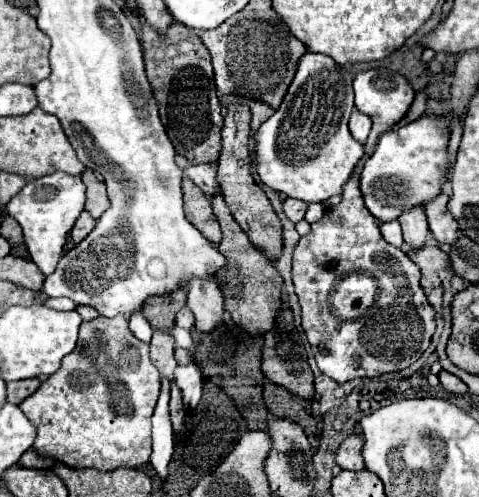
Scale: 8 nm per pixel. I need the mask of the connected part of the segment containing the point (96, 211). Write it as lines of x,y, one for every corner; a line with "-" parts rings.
88,168
82,176
84,184
86,184
86,210
92,214
94,220
100,218
100,214
108,208
108,196
106,196
106,188
104,182
100,182
94,172

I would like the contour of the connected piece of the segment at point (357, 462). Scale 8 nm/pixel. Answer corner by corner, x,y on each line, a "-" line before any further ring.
348,436
336,452
336,464
342,470
360,470
360,468
364,468
360,446
362,446
362,440
358,436

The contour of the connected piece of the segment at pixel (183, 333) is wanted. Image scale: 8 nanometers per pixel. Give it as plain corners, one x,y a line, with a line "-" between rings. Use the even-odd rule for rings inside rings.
174,326
172,336
174,336
174,340
176,340
176,344
178,344
178,346
182,346
182,348
186,348
186,350
190,350
190,348
192,348
192,338
190,338
190,332
188,332
188,330

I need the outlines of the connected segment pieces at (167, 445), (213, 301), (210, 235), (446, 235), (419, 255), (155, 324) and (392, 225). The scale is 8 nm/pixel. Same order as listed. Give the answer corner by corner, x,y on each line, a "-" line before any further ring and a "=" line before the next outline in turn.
162,378
160,395
152,416
152,458
150,458
154,470
162,480
168,476
168,464
174,450
174,430
168,414
168,400
170,384
166,378
=
192,278
188,282
188,308
196,316
196,328
210,332
224,318
224,300
214,280
=
190,178
182,180
182,192
184,192
186,218
200,230
200,234
206,240
218,244
222,238
222,232
220,232
216,216
212,214
210,198
204,196
204,192
=
440,192
436,198
430,200
430,204
424,206
424,212
428,216
428,226
430,232
434,236
434,240
442,242
442,244
452,244
458,238
458,224
452,218
452,214
446,208
448,202
448,194
=
426,246
420,248
420,252
408,252
410,260
414,260
422,272
420,284
430,290
434,286
440,286
444,280
448,280
454,272
448,262
448,254
442,252
438,246
=
180,286
172,290
170,294
152,296
152,300
146,300
142,314
148,318
152,328
166,330
166,328
172,328
174,316
184,304
186,304
186,290
184,286
=
390,220
390,222
380,222
380,232
384,236
384,240
396,248
402,246
402,230
400,230
400,224
398,220

